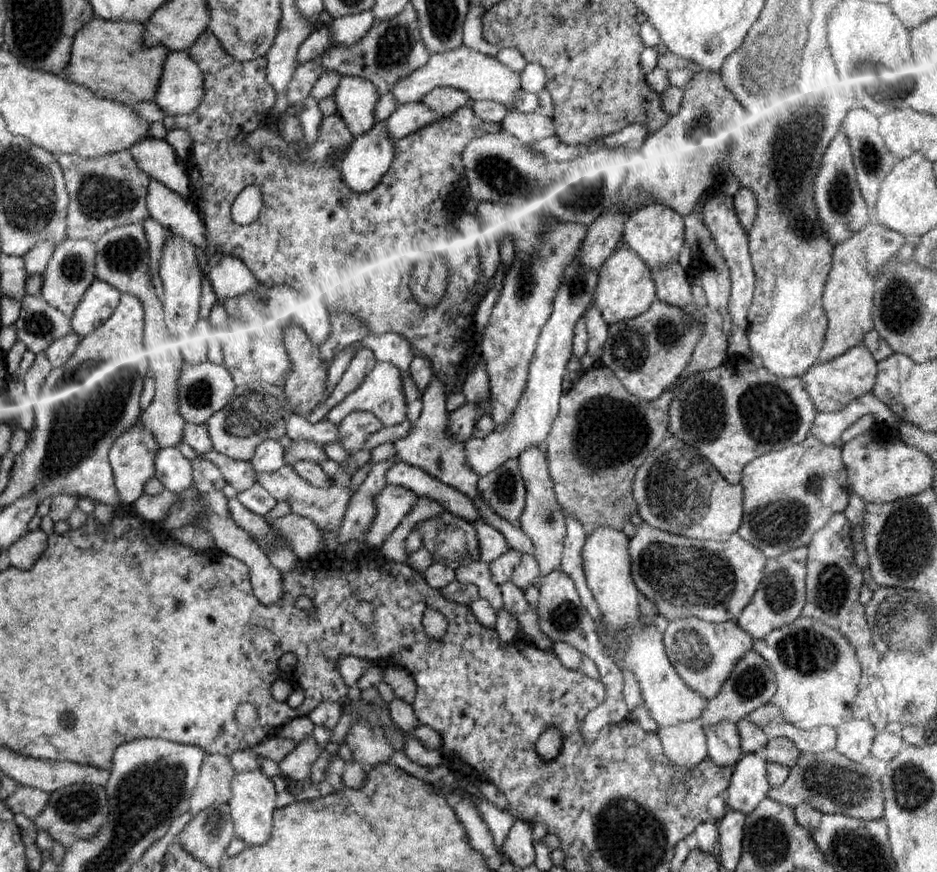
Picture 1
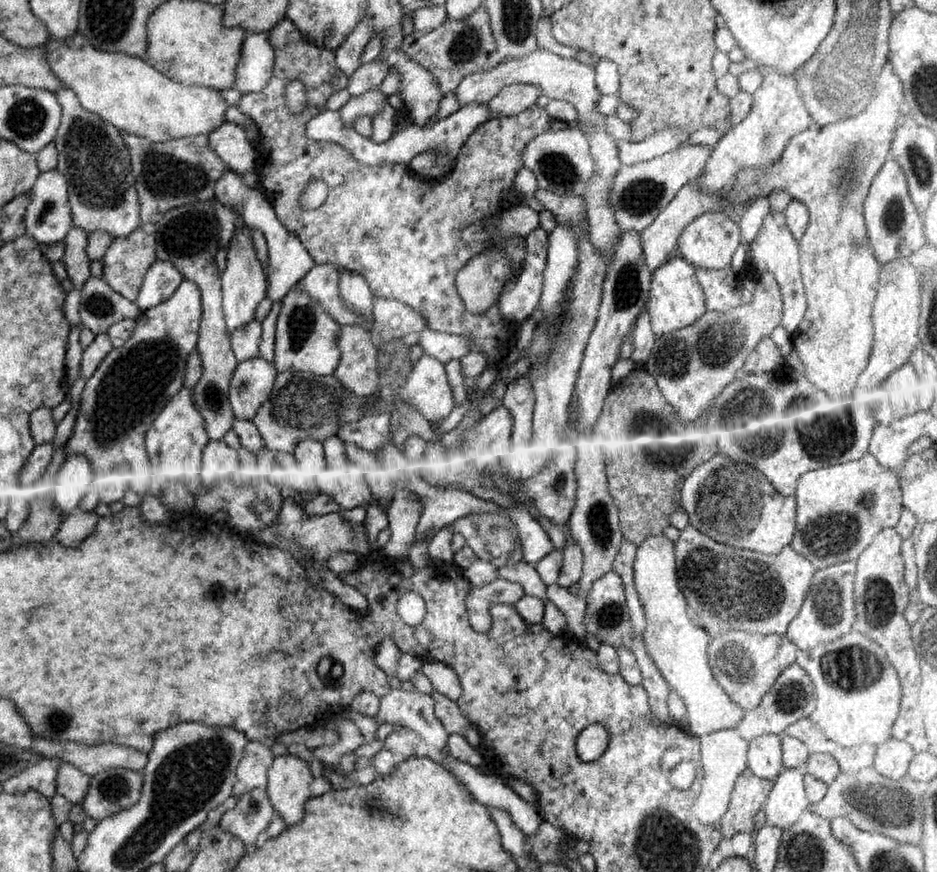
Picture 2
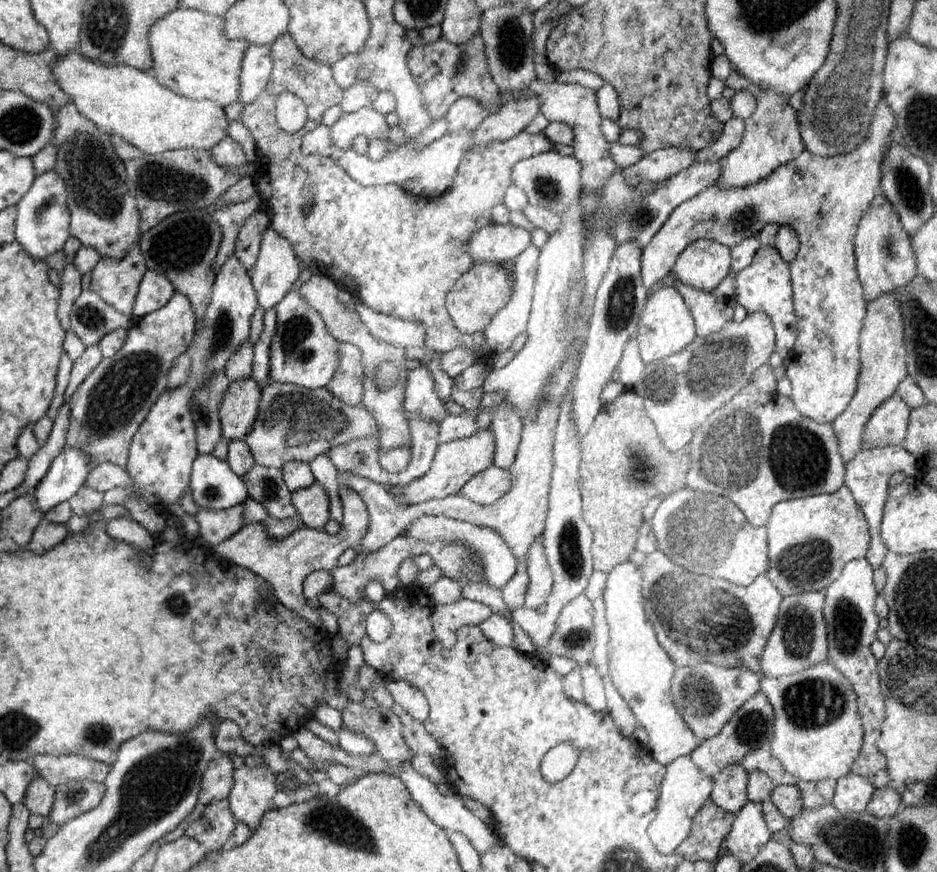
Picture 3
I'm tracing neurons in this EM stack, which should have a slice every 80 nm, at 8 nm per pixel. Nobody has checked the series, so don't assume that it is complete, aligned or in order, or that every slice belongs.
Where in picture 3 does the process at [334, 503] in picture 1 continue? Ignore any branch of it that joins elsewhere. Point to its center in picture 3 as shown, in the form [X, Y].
[313, 505]

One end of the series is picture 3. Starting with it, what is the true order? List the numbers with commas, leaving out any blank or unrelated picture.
3, 2, 1

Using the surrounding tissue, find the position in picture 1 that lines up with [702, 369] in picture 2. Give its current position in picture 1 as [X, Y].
[657, 357]

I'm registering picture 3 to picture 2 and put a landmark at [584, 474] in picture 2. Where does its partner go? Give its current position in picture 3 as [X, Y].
[555, 500]

